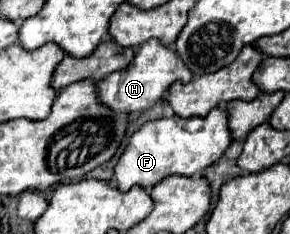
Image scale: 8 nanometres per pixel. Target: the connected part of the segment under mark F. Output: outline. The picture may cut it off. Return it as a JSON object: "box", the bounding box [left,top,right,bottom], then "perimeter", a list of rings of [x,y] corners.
{"box":[114,108,232,190],"perimeter":[[[220,108],[210,110],[204,118],[160,118],[154,122],[146,122],[140,130],[136,130],[124,154],[120,156],[118,164],[114,166],[116,174],[116,188],[130,190],[132,186],[140,186],[150,190],[166,176],[194,176],[196,172],[204,170],[206,166],[214,164],[224,150],[230,146],[232,138],[226,124],[226,112]]]}

